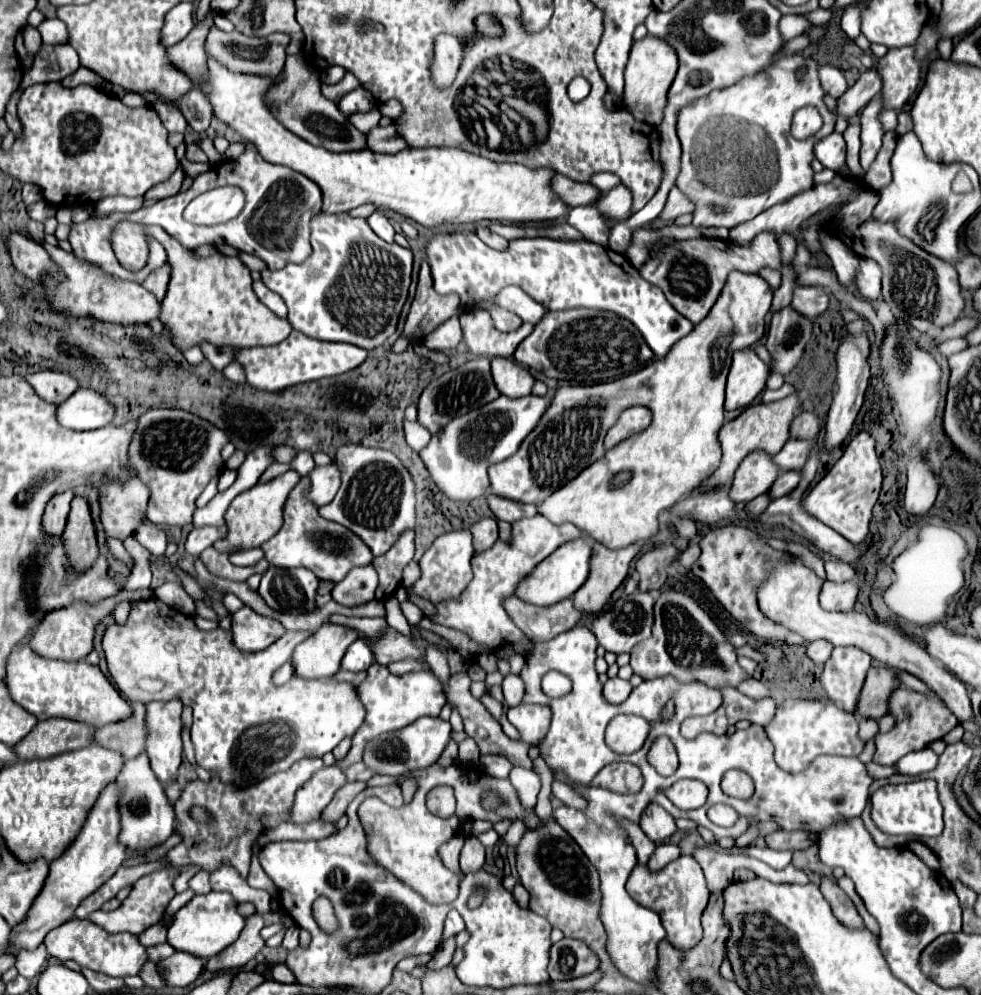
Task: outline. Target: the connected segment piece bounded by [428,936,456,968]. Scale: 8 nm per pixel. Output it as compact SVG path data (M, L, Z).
M450 936L446 938L438 950L436 950L436 956L428 962L428 968L442 968L442 966L448 966L450 960L452 960L452 954L456 950L456 936Z

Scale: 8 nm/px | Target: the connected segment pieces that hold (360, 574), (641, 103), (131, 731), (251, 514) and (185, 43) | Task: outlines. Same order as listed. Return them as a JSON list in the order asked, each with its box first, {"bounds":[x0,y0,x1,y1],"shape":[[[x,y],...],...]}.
[{"bounds":[332,566,378,606],"shape":[[[372,566],[354,568],[342,582],[334,584],[332,600],[342,606],[360,606],[374,600],[378,574]]]},{"bounds":[622,36,678,126],"shape":[[[646,36],[644,40],[634,42],[630,50],[630,60],[624,68],[624,80],[626,80],[624,100],[622,100],[624,110],[632,112],[632,116],[640,122],[660,126],[664,108],[668,104],[668,90],[676,76],[676,70],[678,70],[678,56],[662,40]]]},{"bounds":[94,704,146,760],"shape":[[[134,704],[134,716],[108,724],[100,730],[94,730],[94,744],[120,752],[124,760],[136,758],[140,752],[144,752],[144,740],[146,740],[146,728],[144,728],[144,704]]]},{"bounds":[214,470,300,554],"shape":[[[288,470],[286,474],[278,476],[276,480],[268,482],[268,484],[256,484],[254,488],[246,490],[244,494],[236,496],[226,512],[226,526],[228,526],[228,534],[224,540],[218,540],[214,544],[214,548],[218,552],[224,554],[236,554],[236,552],[244,552],[250,548],[258,548],[260,544],[264,544],[266,540],[270,540],[278,528],[282,526],[282,506],[290,494],[290,490],[298,484],[300,474],[296,470]]]},{"bounds":[166,12,212,88],"shape":[[[212,12],[208,22],[196,24],[184,40],[180,40],[178,44],[166,50],[168,62],[180,72],[184,72],[196,88],[202,88],[202,84],[208,82],[208,66],[206,66],[208,58],[204,52],[204,40],[206,40],[210,24],[212,24]]]}]

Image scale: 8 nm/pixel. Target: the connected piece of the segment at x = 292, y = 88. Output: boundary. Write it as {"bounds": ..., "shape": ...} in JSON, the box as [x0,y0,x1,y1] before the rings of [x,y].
{"bounds":[266,56,366,152],"shape":[[[288,56],[286,66],[282,72],[282,80],[276,80],[272,88],[268,88],[266,100],[272,106],[274,116],[288,128],[290,132],[296,132],[296,136],[308,140],[310,144],[322,146],[330,152],[348,152],[348,150],[360,150],[366,148],[364,132],[356,130],[348,118],[340,112],[340,108],[322,96],[320,92],[320,74],[316,70],[310,70],[302,56]]]}

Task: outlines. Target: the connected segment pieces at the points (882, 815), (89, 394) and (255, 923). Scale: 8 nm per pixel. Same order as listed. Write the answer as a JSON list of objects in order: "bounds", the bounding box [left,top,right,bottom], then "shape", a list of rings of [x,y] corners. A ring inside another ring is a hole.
[{"bounds":[872,780,942,836],"shape":[[[916,780],[898,786],[882,786],[872,794],[872,820],[876,828],[886,834],[906,834],[906,836],[938,836],[942,832],[942,804],[938,800],[934,780]]]},{"bounds":[56,388,114,430],"shape":[[[78,388],[68,400],[56,408],[56,420],[60,426],[70,430],[96,430],[108,426],[114,408],[108,398],[92,392],[90,388]]]},{"bounds":[206,911,296,972],"shape":[[[270,911],[265,914],[256,912],[256,914],[248,916],[246,924],[244,924],[244,930],[240,932],[238,940],[234,944],[230,944],[228,948],[224,948],[224,952],[220,952],[220,956],[212,956],[206,962],[206,970],[222,972],[222,970],[238,970],[238,968],[242,968],[264,946],[264,940],[260,938],[260,930],[264,926],[278,921],[282,922],[285,928],[296,924],[291,916],[281,911]]]}]

